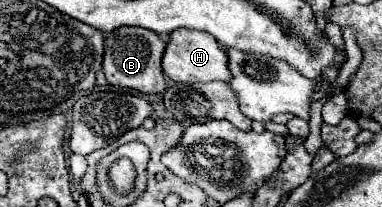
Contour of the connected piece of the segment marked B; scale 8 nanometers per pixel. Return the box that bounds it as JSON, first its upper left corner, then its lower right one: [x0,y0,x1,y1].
[102,26,166,94]

